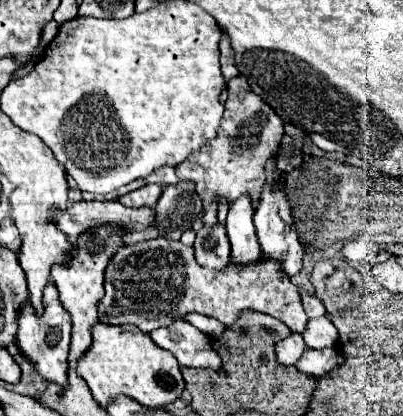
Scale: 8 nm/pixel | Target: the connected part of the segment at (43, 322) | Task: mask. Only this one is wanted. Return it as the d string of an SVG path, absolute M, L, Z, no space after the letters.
M48 282L44 288L44 312L36 314L32 308L30 300L24 300L20 304L18 312L18 334L16 334L16 344L28 360L32 360L36 372L46 380L54 382L62 388L68 388L68 352L70 352L70 334L72 334L72 322L70 314L64 310L60 302L60 294L54 282Z

